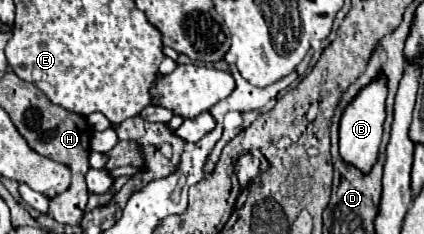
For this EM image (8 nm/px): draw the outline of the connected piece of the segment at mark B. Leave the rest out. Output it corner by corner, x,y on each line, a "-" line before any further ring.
378,73
378,77
362,87
358,95
350,101
350,105
344,109
340,117
340,157
344,163
356,167
362,175
370,173
374,163
378,161
378,151
380,151
380,141
382,141
382,131
384,131
384,121
386,121
386,75

